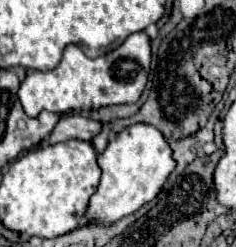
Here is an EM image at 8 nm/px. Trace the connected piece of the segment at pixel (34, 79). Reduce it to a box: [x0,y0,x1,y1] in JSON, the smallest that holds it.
[18,31,150,117]

